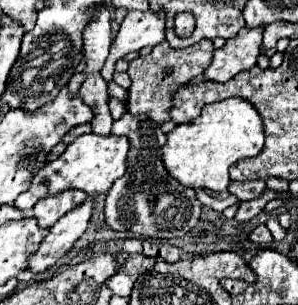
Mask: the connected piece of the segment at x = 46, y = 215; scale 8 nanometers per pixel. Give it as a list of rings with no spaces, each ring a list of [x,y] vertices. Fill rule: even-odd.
[[[69,189],[69,191],[61,193],[61,195],[53,195],[53,197],[41,199],[33,207],[33,215],[35,215],[39,227],[49,229],[51,225],[57,223],[57,219],[61,219],[65,213],[69,213],[77,205],[81,205],[85,199],[87,199],[87,195],[83,195],[83,191]]]

